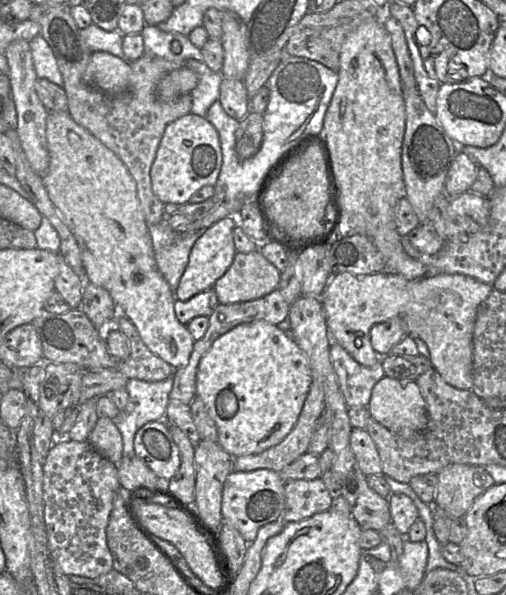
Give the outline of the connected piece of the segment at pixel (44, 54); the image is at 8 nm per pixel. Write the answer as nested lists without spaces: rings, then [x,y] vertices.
[[[37,35],[29,41],[33,65],[38,78],[44,78],[63,88],[63,78],[55,55],[42,37]]]

